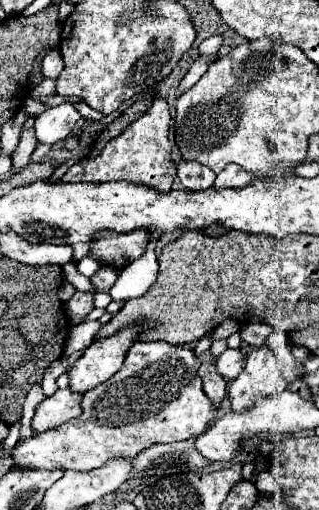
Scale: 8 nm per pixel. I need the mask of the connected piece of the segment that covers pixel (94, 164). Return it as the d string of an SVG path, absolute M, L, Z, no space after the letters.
M155 97L153 105L135 123L131 123L119 137L111 139L95 159L81 159L65 175L63 181L131 181L145 187L155 187L155 191L169 191L175 179L175 165L171 159L169 143L169 105L165 97Z

